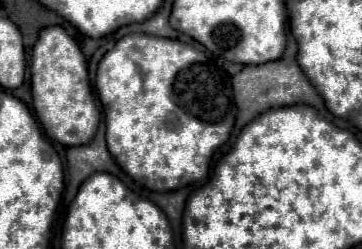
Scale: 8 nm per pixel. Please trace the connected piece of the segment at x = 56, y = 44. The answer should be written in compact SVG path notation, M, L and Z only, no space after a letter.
M61 26L43 28L33 46L31 94L35 114L49 138L65 146L81 146L93 138L99 124L99 110L91 94L85 56L77 42Z

